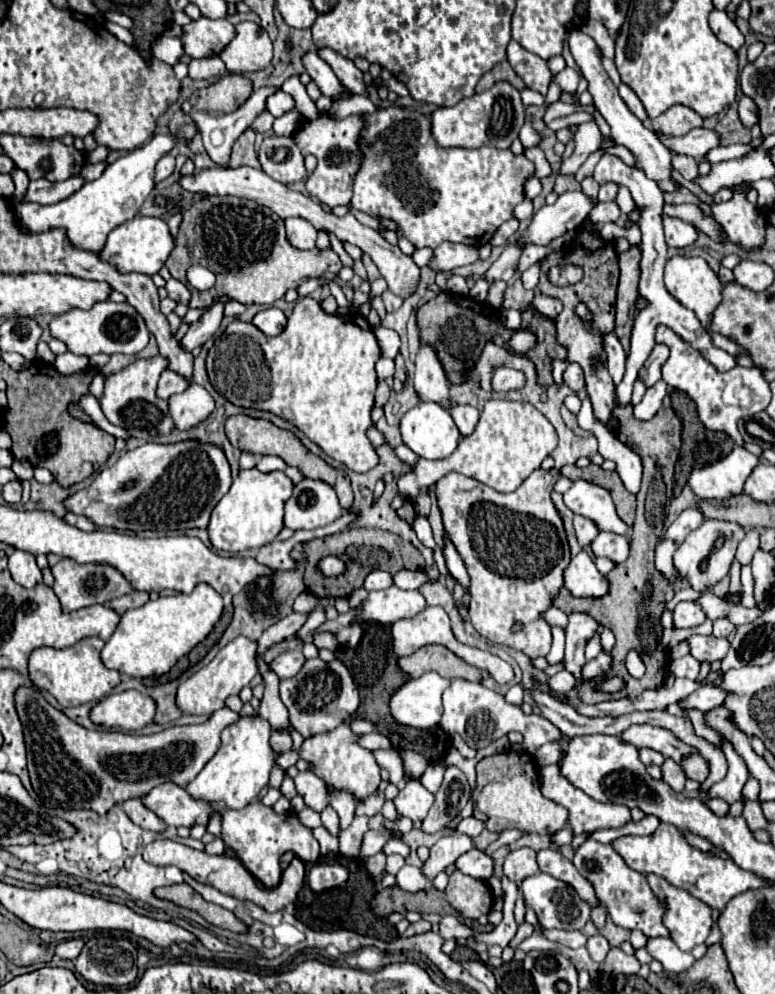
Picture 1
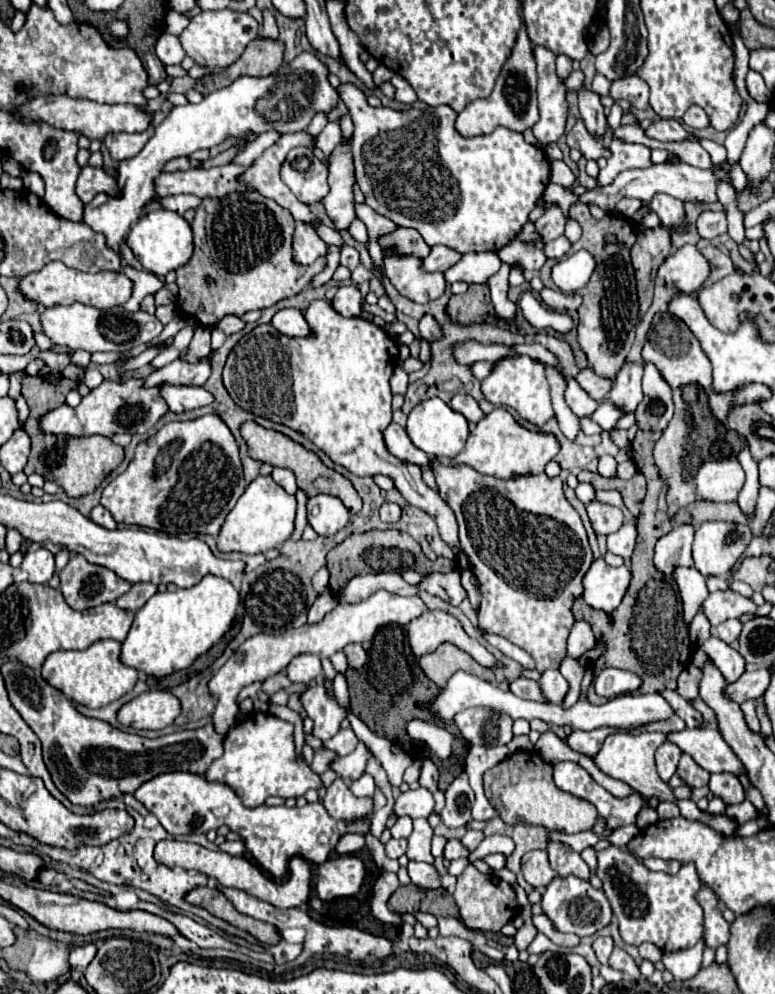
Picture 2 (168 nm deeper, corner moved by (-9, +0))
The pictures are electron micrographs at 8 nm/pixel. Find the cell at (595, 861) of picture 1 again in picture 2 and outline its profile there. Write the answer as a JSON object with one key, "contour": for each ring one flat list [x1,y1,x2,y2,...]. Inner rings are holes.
{"contour":[[612,846,608,850,598,852,598,878,602,880,602,890,606,892,610,904,612,904,614,916,620,926,620,936,624,938,626,944,640,946,642,942,652,942,662,952,676,952,676,950,692,948,704,936,704,930,702,930,704,914,702,914,702,906,696,900,696,894,704,886,704,882,700,880,696,866,692,862,682,864,680,872,672,876,666,872,652,872,630,852,624,852,624,850]]}

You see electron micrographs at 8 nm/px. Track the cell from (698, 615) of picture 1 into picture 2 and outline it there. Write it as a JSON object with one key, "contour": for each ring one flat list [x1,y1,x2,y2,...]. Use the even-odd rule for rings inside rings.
{"contour":[[728,588,722,592,712,592,704,600,704,612,706,612,710,624,718,626,720,622,724,622,728,618,740,618,746,612,758,612,758,606,752,600,748,600]]}

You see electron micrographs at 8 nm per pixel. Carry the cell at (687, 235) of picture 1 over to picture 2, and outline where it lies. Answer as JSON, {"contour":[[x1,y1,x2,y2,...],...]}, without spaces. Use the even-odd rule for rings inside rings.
{"contour":[[656,194,652,200,646,202,646,206,660,216,662,226,672,226,672,230,682,228,682,224,684,224,684,204,682,204,682,200,668,196,668,194]]}

